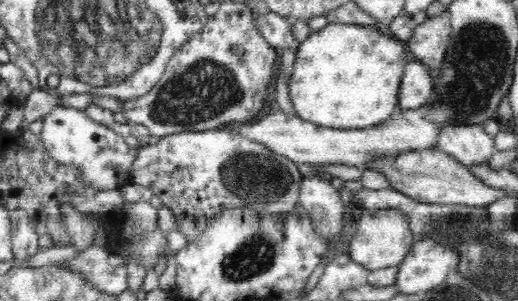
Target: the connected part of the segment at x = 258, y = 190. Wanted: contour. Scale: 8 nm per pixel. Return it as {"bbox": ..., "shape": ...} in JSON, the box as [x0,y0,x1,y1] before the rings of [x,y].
{"bbox":[130,128,304,243],"shape":[[[227,128],[170,134],[166,137],[161,137],[156,144],[152,145],[142,142],[142,145],[138,148],[132,167],[130,168],[130,174],[130,181],[132,183],[139,184],[140,186],[151,190],[157,198],[161,198],[163,207],[167,207],[173,212],[175,215],[175,224],[177,224],[176,230],[183,232],[189,243],[198,240],[202,231],[210,224],[211,220],[215,219],[217,215],[221,215],[224,211],[229,211],[235,208],[249,208],[261,215],[281,215],[291,213],[296,208],[297,204],[300,203],[300,187],[304,178],[299,172],[298,164],[293,162],[290,158],[273,152],[270,148],[267,148],[260,142],[247,140],[246,138],[231,132]]]}

